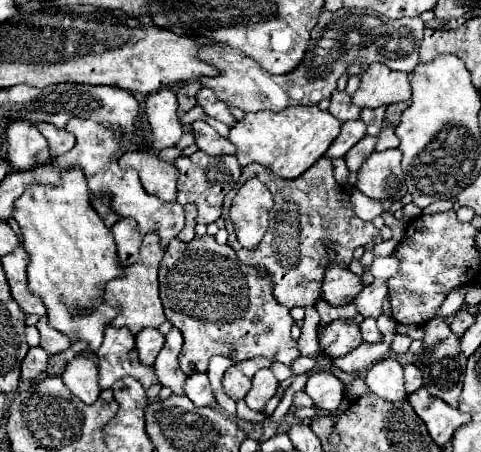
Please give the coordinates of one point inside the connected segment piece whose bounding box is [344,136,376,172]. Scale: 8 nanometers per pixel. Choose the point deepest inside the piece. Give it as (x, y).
(357, 156)

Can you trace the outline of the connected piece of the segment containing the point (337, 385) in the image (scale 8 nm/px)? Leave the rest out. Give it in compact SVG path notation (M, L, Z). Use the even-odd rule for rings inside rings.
M316 372L308 378L304 392L314 400L320 410L334 412L346 398L344 384L330 372Z

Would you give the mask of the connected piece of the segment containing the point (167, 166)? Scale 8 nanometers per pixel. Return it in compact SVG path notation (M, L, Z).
M144 150L126 152L118 164L122 168L136 168L142 180L142 186L148 194L158 196L164 202L176 200L176 182L178 170L166 160L160 160L158 154L150 154Z

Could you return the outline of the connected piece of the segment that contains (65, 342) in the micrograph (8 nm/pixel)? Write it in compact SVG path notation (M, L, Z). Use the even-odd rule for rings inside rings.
M42 316L36 326L38 326L40 338L42 338L42 340L40 340L40 346L42 346L50 356L60 354L60 352L64 352L64 350L70 348L70 340L68 340L62 332L54 330L54 328L48 324L48 318L46 318L46 316Z

